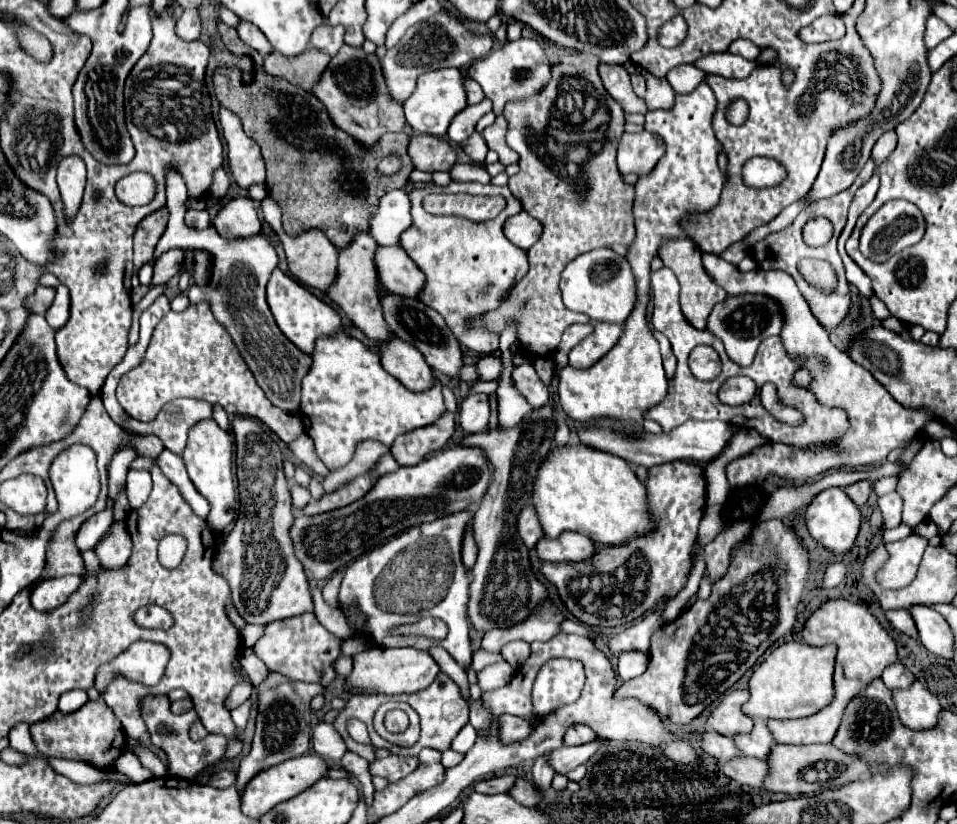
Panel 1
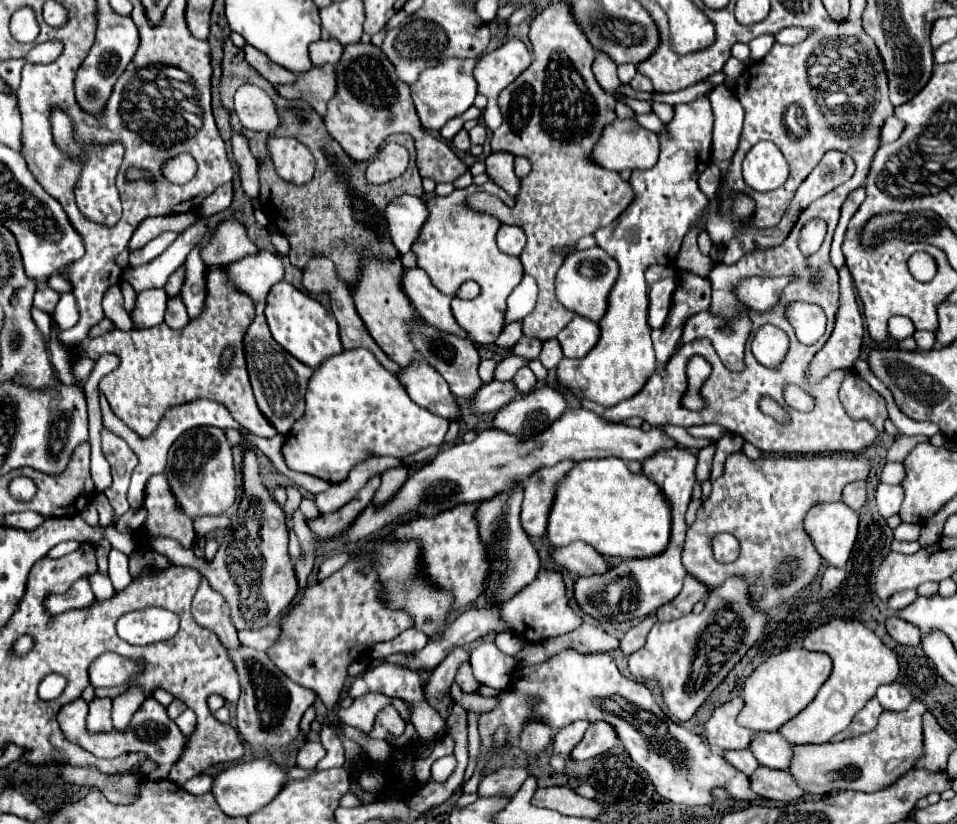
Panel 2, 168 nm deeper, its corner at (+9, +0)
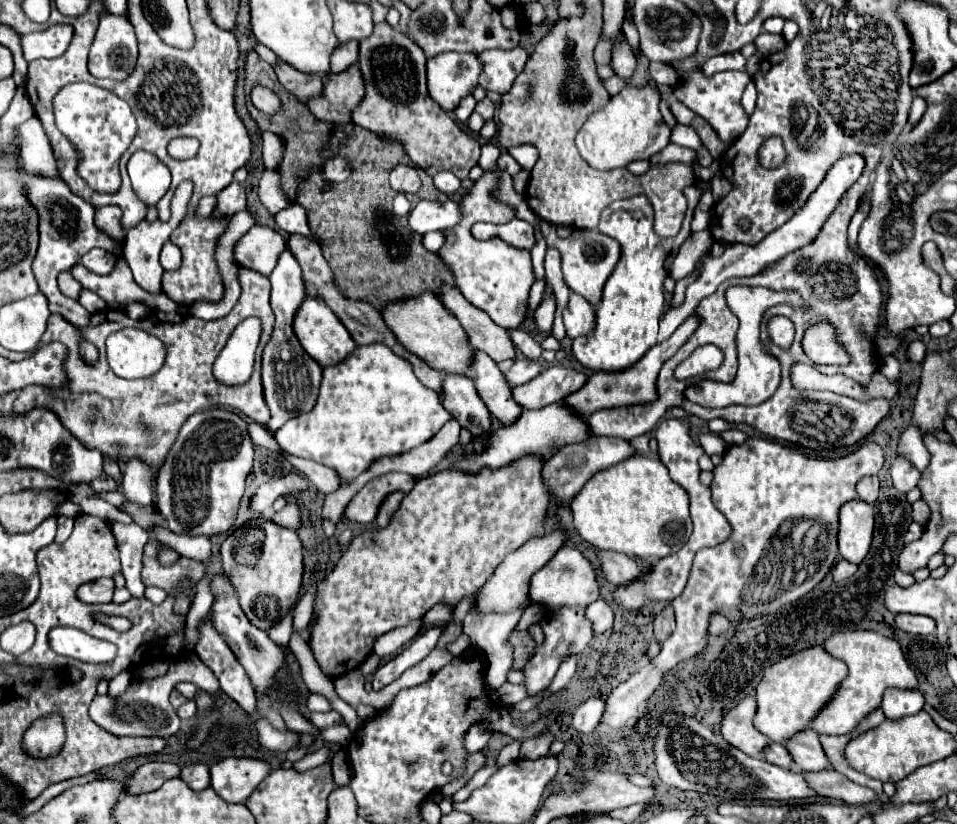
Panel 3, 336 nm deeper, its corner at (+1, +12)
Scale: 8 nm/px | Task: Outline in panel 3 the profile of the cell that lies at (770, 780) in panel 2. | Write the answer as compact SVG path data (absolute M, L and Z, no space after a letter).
M825 768L821 772L799 772L799 774L805 778L809 788L813 788L819 796L843 800L843 802L855 804L855 806L877 800L873 790L851 782L847 776L839 774L833 768Z

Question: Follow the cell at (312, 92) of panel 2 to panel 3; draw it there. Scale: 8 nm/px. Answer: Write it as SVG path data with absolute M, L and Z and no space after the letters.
M357 64L335 74L329 72L323 82L323 92L319 96L307 98L305 104L309 110L325 122L351 122L351 110L361 102L365 86Z

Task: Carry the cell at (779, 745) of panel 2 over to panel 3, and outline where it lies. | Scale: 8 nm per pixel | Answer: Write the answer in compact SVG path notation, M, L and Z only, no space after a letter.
M805 728L803 732L797 732L795 736L787 738L783 746L789 750L793 762L801 770L817 772L817 770L823 770L829 766L825 752L819 744L819 734L813 732L811 728Z

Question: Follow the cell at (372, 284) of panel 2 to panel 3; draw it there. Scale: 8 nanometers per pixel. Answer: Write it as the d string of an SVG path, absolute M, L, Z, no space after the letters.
M425 290L419 296L391 302L387 308L381 310L381 316L395 334L395 338L399 340L399 344L405 346L411 354L419 356L423 362L427 362L433 370L465 374L473 378L473 368L471 368L473 348L469 346L465 330L461 328L459 320L449 310L445 310L445 306L439 302L435 294Z

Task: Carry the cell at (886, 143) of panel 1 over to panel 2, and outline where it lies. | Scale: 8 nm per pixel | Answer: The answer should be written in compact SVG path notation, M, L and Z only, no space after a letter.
M891 116L891 118L887 118L887 122L885 122L883 130L881 130L881 142L893 142L893 140L897 140L901 136L901 132L903 132L901 120Z

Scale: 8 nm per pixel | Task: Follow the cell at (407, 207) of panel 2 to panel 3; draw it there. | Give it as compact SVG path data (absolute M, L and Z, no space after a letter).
M419 200L409 214L409 226L417 234L427 234L433 230L453 228L461 218L459 206L453 200Z

